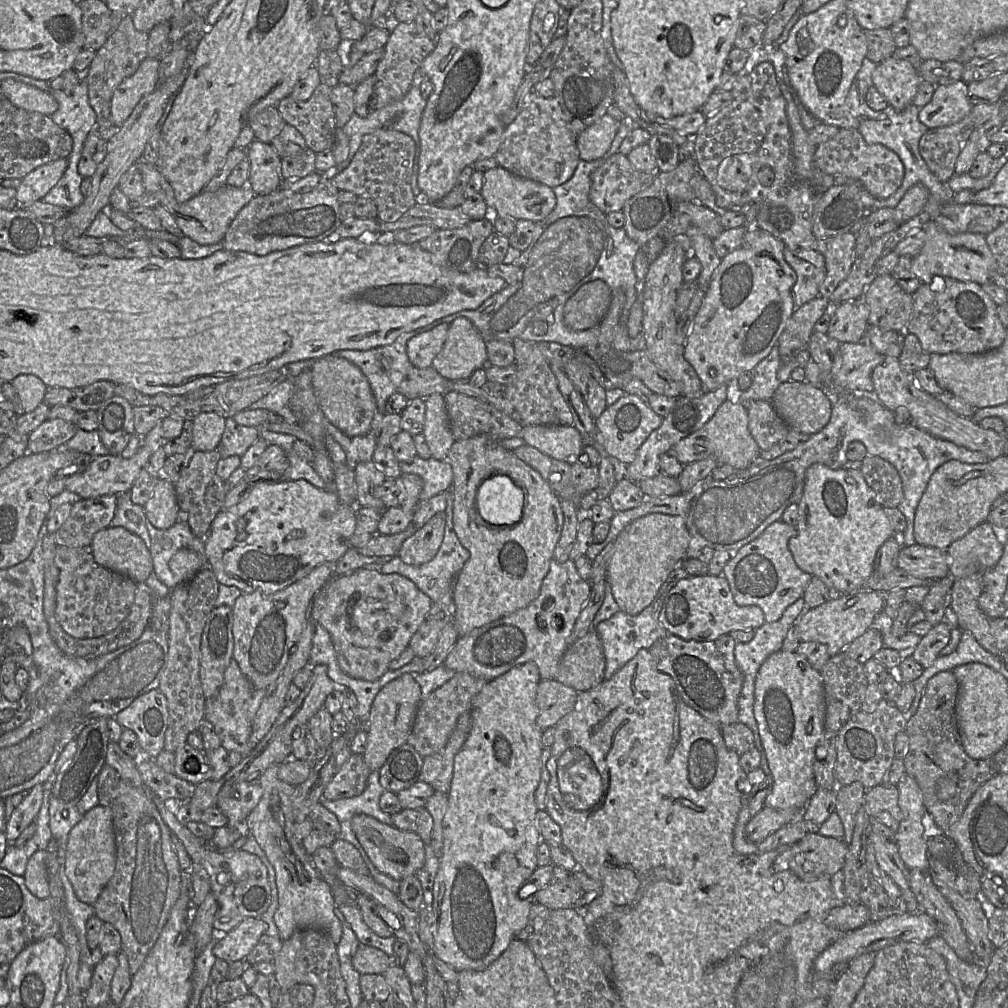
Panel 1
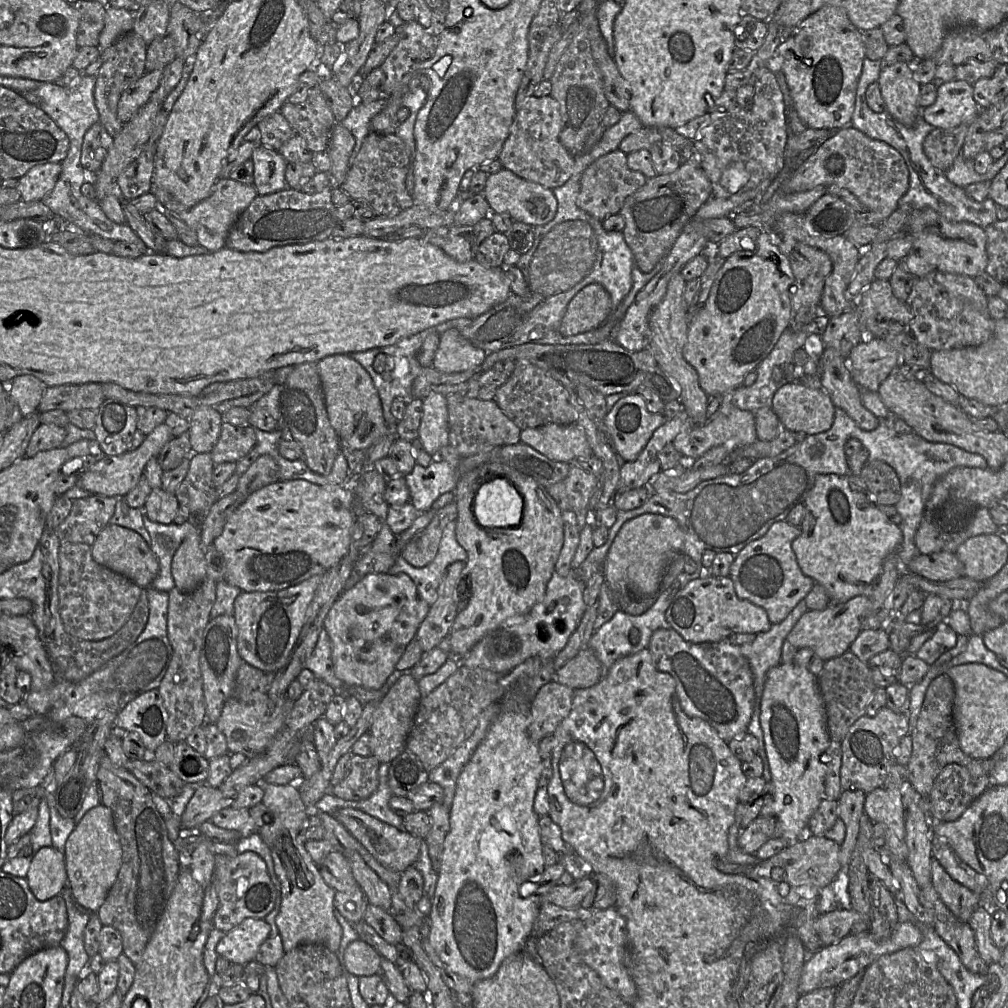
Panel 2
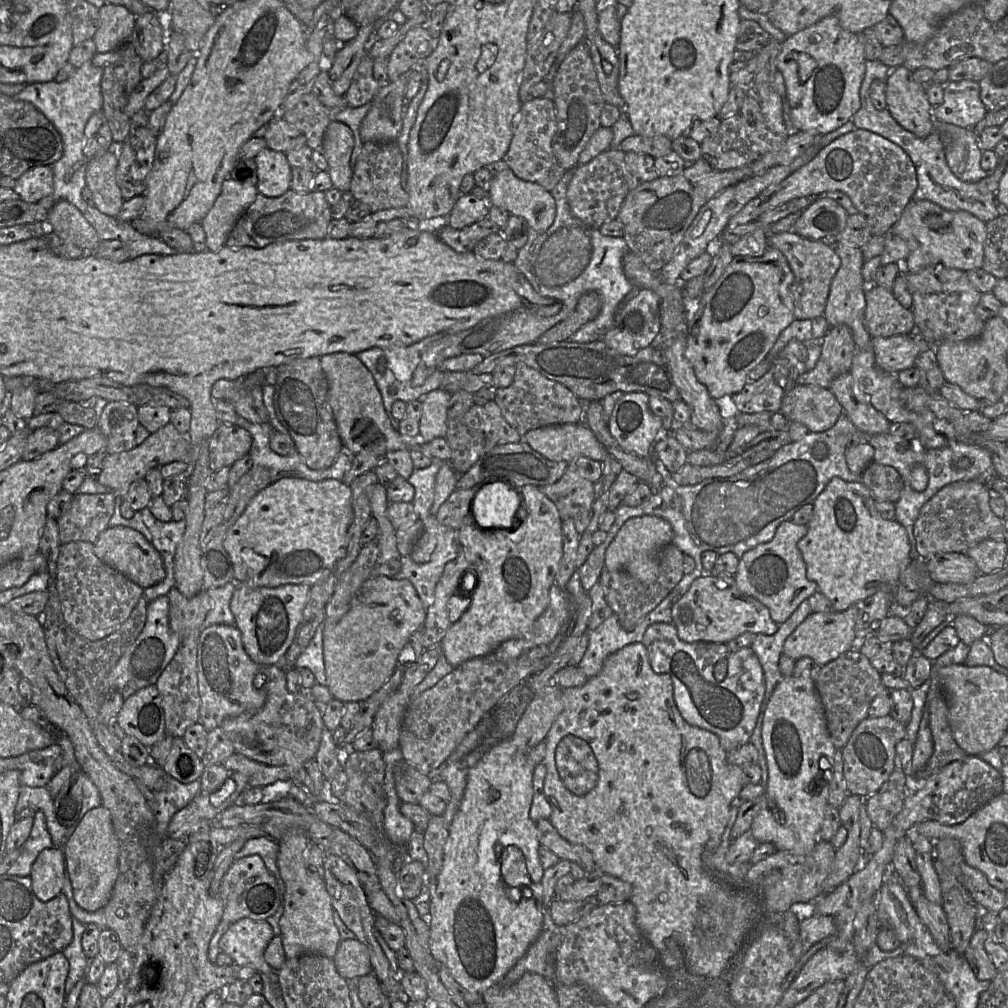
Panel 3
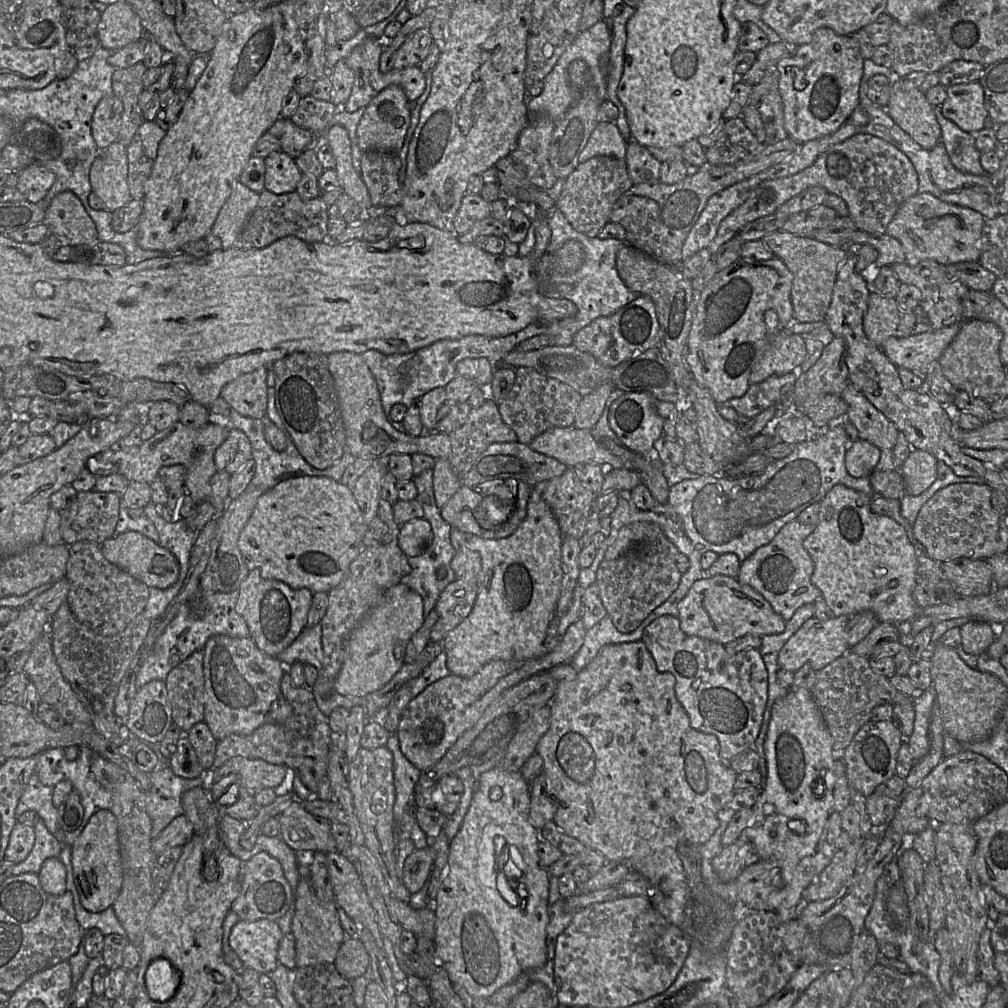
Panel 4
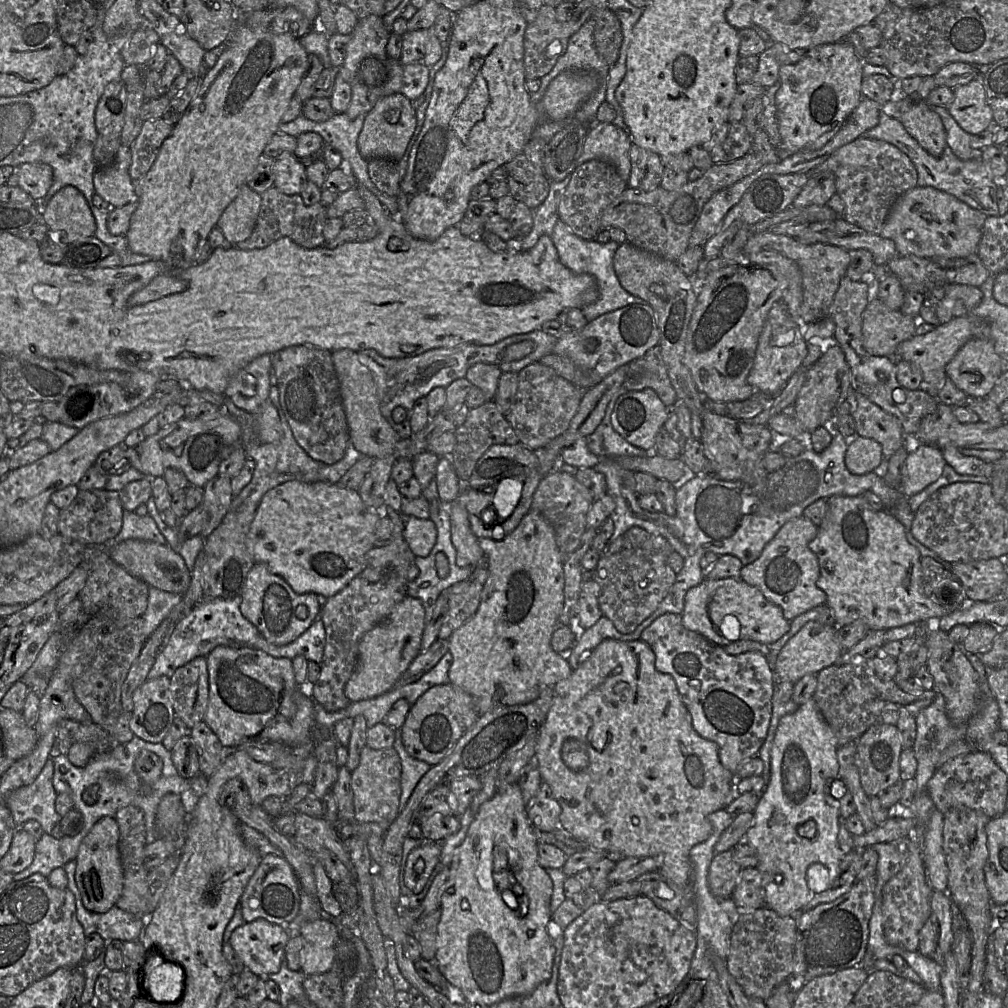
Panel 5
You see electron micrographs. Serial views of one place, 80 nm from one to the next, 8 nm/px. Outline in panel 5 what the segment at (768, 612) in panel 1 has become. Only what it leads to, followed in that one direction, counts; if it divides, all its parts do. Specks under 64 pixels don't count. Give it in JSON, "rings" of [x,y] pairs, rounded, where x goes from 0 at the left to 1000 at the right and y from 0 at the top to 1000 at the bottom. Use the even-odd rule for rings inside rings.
{"rings":[[[797,512],[786,515],[774,524],[750,557],[735,564],[734,573],[752,583],[762,596],[775,602],[778,612],[784,617],[820,596],[818,587],[810,581],[813,570],[812,554],[803,545],[803,539],[811,529],[812,522],[804,515]]]}

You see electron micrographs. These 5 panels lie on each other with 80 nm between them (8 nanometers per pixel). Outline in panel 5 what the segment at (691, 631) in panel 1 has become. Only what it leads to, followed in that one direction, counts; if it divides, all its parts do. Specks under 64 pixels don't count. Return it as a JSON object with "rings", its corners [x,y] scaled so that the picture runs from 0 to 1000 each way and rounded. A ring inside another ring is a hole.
{"rings":[[[734,572],[712,575],[700,573],[685,583],[680,590],[677,617],[683,625],[716,642],[734,635],[764,640],[777,632],[785,620],[775,602],[762,596],[752,583],[741,579]]]}

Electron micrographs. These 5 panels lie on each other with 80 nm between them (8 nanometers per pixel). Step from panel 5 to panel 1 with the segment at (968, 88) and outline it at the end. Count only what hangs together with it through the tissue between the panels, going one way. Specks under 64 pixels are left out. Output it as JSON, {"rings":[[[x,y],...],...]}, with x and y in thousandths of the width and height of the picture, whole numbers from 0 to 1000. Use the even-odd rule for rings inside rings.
{"rings":[[[955,79],[928,86],[925,98],[912,108],[912,119],[923,127],[938,126],[954,119],[965,104],[960,96],[960,82]]]}

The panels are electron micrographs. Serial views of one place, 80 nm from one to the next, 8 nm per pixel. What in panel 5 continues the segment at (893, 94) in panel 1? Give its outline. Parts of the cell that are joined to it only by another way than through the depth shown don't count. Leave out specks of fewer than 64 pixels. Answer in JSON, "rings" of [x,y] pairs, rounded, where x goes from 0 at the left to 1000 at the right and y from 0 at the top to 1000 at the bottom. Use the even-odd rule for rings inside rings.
{"rings":[[[908,97],[907,103],[890,117],[900,131],[922,153],[934,155],[939,144],[939,133],[933,115],[919,99]]]}

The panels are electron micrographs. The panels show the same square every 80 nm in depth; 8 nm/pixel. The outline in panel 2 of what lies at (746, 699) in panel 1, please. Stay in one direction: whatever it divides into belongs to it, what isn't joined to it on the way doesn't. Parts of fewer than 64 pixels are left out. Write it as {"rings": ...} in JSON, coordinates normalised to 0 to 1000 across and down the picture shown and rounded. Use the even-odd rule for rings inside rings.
{"rings":[[[797,594],[788,602],[788,604],[782,609],[782,611],[776,617],[772,619],[767,619],[765,623],[760,627],[755,627],[750,629],[750,632],[747,637],[734,640],[735,648],[743,657],[747,669],[748,685],[749,685],[747,707],[744,716],[742,718],[741,725],[745,727],[747,730],[749,730],[752,735],[752,749],[755,751],[757,757],[756,771],[759,775],[765,775],[765,770],[764,770],[763,757],[758,742],[757,727],[753,715],[754,705],[755,705],[754,698],[758,684],[758,678],[762,666],[765,663],[772,661],[775,658],[776,640],[780,635],[781,630],[784,628],[786,623],[789,621],[789,619],[792,617],[792,615],[800,606],[802,606],[802,603]]]}

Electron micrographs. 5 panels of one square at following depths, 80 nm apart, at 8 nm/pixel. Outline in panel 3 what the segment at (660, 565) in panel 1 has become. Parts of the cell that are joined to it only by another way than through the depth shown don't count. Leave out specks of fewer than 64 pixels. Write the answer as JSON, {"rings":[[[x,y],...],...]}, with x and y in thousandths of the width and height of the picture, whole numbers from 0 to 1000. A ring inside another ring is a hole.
{"rings":[[[646,511],[628,513],[619,518],[600,548],[599,563],[618,565],[630,574],[647,579],[654,570],[656,546],[667,539],[668,526],[663,517]]]}

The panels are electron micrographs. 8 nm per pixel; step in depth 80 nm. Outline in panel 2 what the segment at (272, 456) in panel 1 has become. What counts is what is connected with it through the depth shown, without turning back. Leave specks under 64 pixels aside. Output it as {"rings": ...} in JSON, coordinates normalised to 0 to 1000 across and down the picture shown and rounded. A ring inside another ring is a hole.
{"rings":[[[258,451],[238,474],[233,486],[240,500],[251,488],[278,475],[274,457],[267,451]]]}

